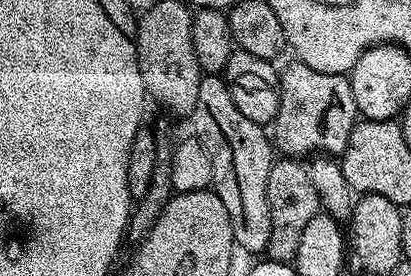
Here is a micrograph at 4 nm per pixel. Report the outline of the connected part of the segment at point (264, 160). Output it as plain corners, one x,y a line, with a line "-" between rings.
218,74
203,75
201,84
198,85
198,104
194,104
190,121
192,121
191,133
202,144
202,148
206,148
206,156
210,156
211,189
215,190
222,204
226,204
226,216
230,216
233,243
239,249
241,246
248,254
263,255
270,244
270,232
272,231
272,213
266,196
266,184
270,180
270,168
274,161
273,143
270,141
269,131
259,126
254,120
246,120
246,116
238,112
230,96
230,88
224,83
223,77

